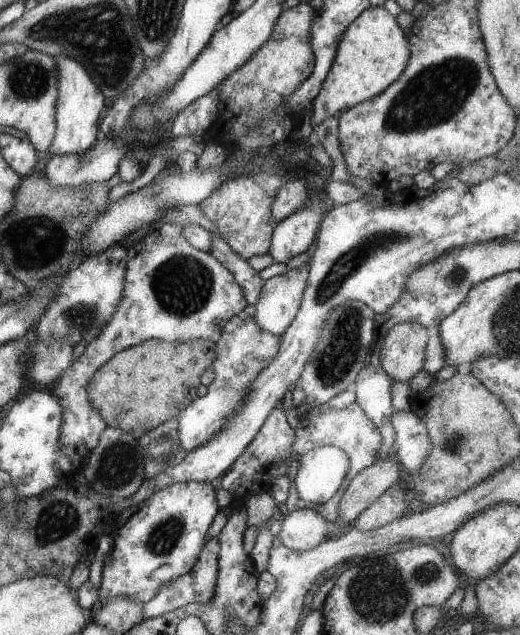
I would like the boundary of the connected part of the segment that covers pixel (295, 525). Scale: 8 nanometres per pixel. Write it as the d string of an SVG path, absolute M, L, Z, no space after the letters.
M300 509L281 514L282 529L276 542L290 550L308 551L327 540L331 523L314 509Z

